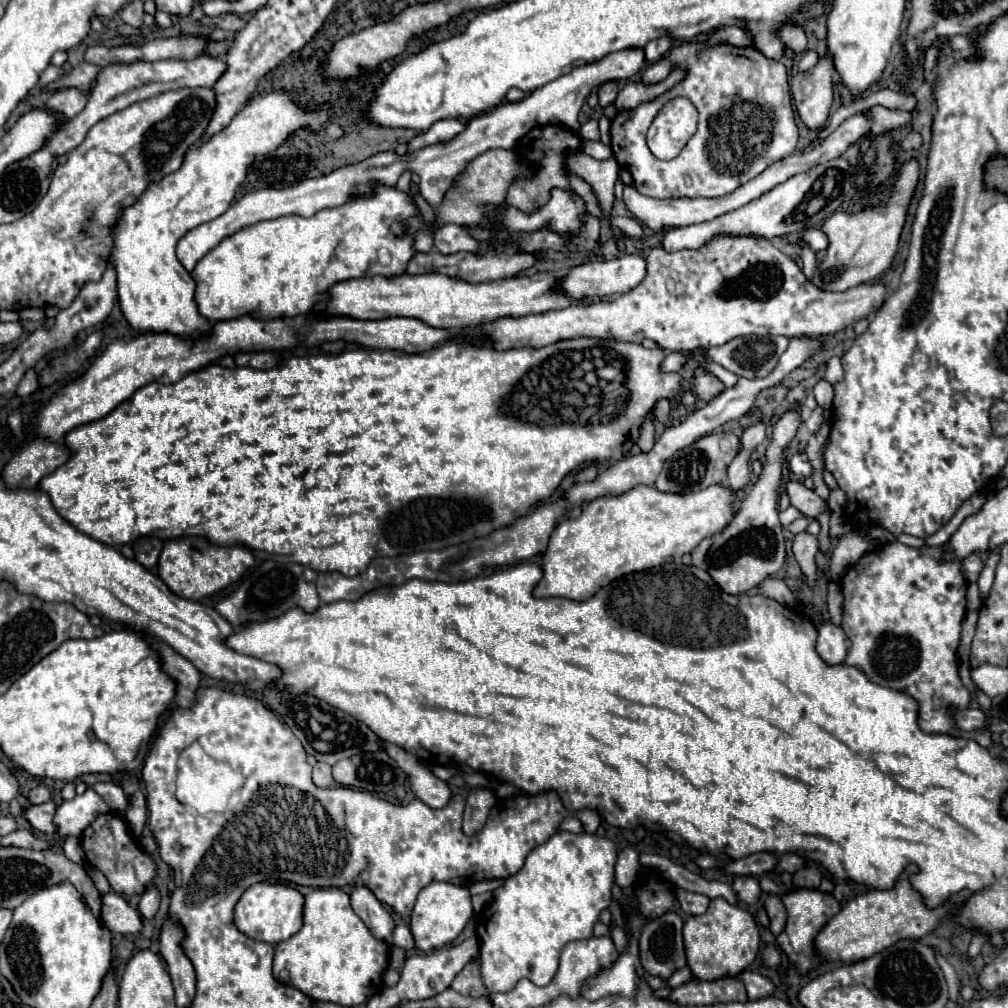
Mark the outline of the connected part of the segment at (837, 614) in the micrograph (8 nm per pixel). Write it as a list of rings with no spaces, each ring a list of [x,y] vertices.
[[[831,581],[827,587],[827,607],[829,607],[829,615],[833,623],[841,623],[841,615],[843,615],[843,595],[841,595],[841,587],[839,583]]]

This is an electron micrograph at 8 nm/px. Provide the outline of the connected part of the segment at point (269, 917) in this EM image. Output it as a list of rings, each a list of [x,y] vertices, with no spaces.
[[[257,883],[249,887],[239,903],[235,905],[233,911],[233,921],[235,927],[245,933],[247,937],[255,941],[265,941],[265,943],[281,943],[295,935],[301,929],[303,923],[303,895],[289,887],[289,885],[271,885],[271,883]]]

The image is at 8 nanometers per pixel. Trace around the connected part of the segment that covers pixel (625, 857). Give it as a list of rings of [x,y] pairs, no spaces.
[[[627,847],[619,853],[619,859],[617,859],[617,865],[615,865],[615,879],[619,883],[619,887],[629,887],[629,883],[635,883],[637,879],[637,871],[639,871],[639,859],[637,859],[637,853]]]

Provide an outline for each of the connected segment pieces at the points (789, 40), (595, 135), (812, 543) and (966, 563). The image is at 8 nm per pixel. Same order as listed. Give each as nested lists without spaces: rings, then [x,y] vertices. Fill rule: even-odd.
[[[781,25],[777,31],[777,37],[789,47],[793,49],[795,53],[801,53],[805,47],[807,47],[807,37],[805,37],[805,31],[797,25]]]
[[[589,119],[587,123],[583,123],[581,129],[579,129],[579,135],[581,135],[583,139],[599,141],[599,125],[597,125],[597,119]]]
[[[797,533],[795,539],[793,539],[793,555],[797,559],[797,563],[801,565],[801,571],[803,575],[807,577],[807,583],[809,587],[815,585],[815,553],[819,551],[819,545],[817,545],[817,539],[809,533]]]
[[[971,553],[969,557],[965,557],[961,561],[961,571],[967,577],[967,581],[977,581],[981,569],[983,569],[983,561],[981,561],[981,557],[977,553]]]

